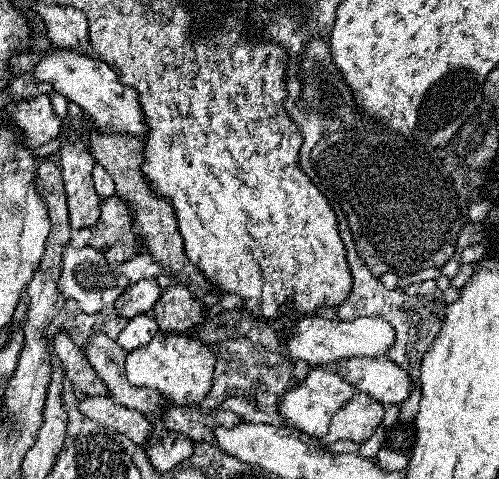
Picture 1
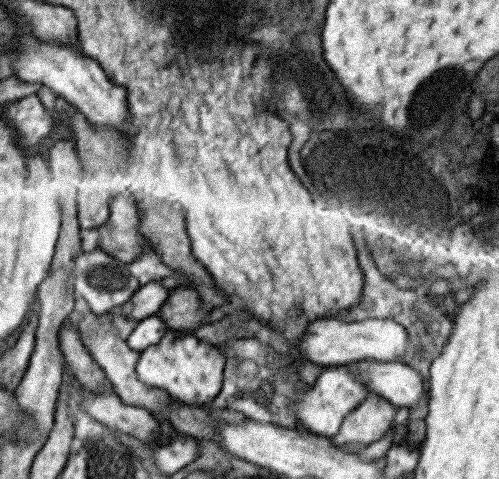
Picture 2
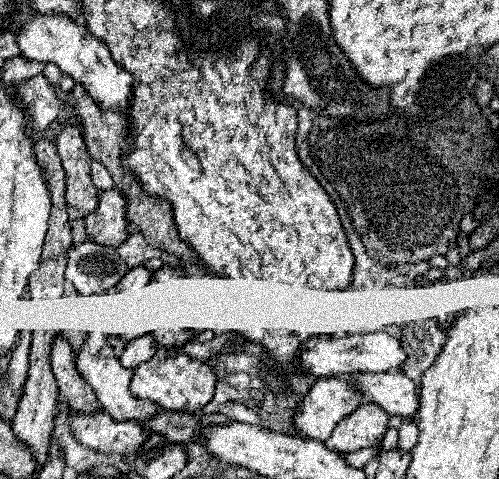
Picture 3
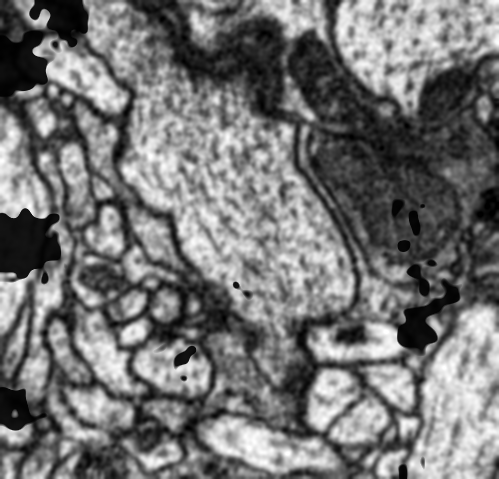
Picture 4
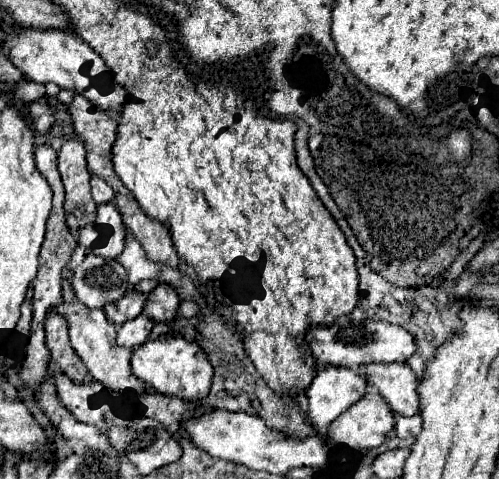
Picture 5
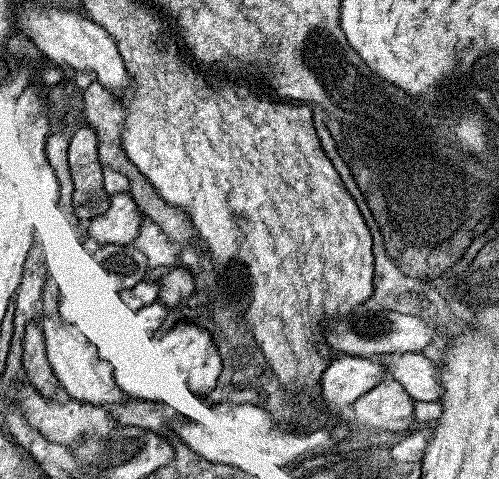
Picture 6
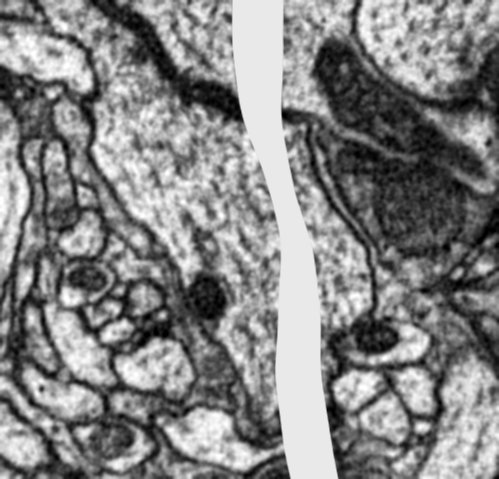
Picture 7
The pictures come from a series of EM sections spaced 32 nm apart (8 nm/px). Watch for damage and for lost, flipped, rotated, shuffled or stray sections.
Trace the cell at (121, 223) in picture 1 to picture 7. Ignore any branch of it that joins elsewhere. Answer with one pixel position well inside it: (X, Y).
(85, 240)

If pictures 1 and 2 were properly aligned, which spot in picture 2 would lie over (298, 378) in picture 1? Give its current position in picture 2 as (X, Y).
(308, 379)

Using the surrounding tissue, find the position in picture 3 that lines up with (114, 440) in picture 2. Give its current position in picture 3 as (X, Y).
(107, 462)

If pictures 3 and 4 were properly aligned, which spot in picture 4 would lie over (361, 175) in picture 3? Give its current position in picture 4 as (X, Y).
(362, 186)

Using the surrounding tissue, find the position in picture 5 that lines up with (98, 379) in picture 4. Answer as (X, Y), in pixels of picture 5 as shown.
(98, 379)

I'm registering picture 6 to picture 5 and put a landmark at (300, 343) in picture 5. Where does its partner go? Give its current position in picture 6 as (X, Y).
(314, 332)

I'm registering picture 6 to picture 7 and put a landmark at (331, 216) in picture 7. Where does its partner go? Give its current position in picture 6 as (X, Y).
(342, 198)

